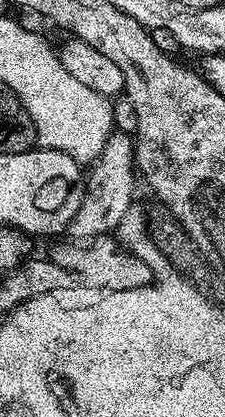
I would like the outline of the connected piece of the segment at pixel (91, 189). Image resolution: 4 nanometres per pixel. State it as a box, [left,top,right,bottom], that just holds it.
[67,132,139,240]

